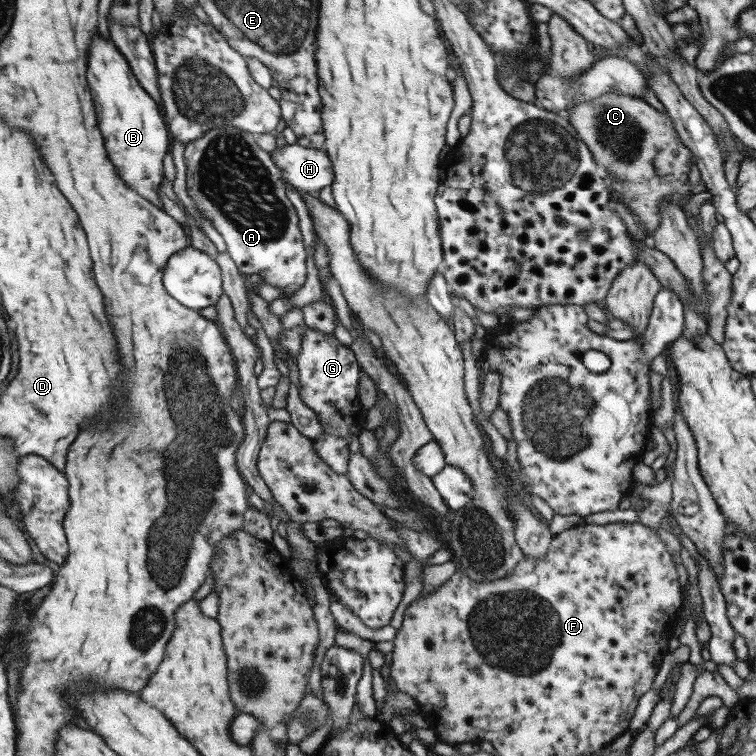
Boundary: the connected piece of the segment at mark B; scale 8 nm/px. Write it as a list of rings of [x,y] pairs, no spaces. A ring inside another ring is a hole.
[[[95,32],[88,47],[88,69],[86,80],[90,88],[97,116],[98,129],[104,137],[104,146],[116,173],[126,181],[126,185],[144,199],[163,209],[158,198],[160,184],[165,175],[164,157],[170,142],[165,117],[157,104],[140,86],[130,63],[120,53],[112,41]]]

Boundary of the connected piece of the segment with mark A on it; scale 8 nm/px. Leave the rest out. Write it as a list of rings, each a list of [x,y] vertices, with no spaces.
[[[214,127],[185,146],[188,194],[201,214],[223,236],[226,251],[243,275],[259,274],[266,283],[282,289],[283,298],[292,297],[306,281],[308,254],[302,241],[299,216],[286,194],[286,183],[270,153],[258,147],[250,132],[238,127]]]

